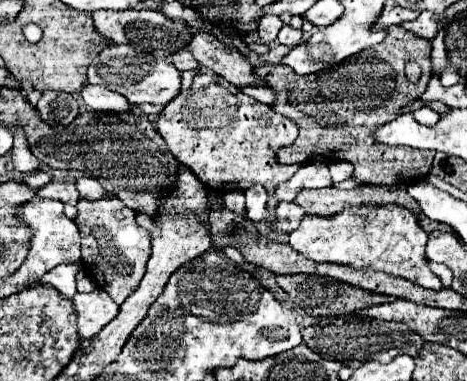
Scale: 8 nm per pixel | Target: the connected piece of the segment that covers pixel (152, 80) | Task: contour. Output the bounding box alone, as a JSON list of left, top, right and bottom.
[88,44,182,106]

